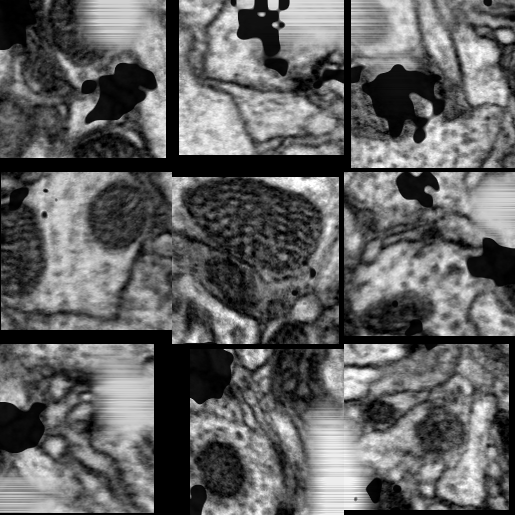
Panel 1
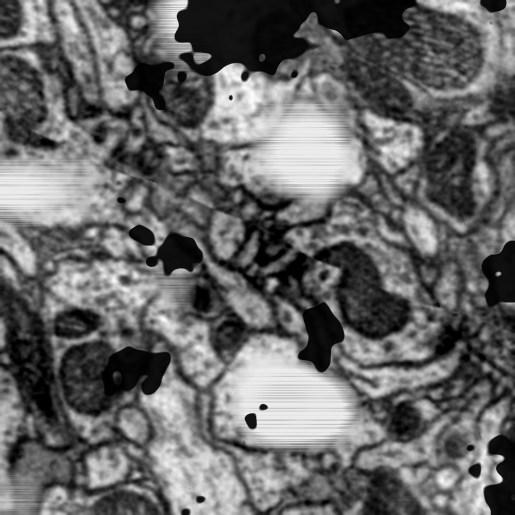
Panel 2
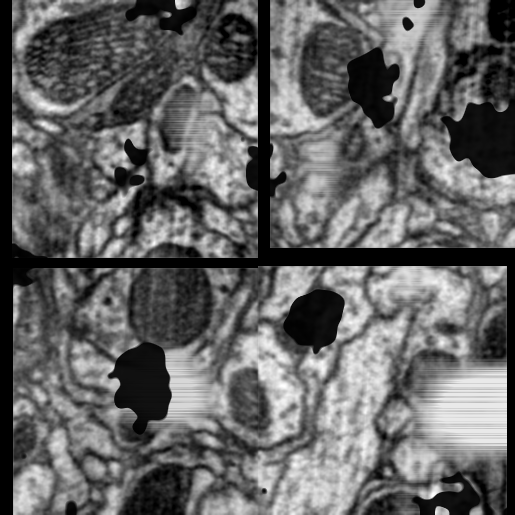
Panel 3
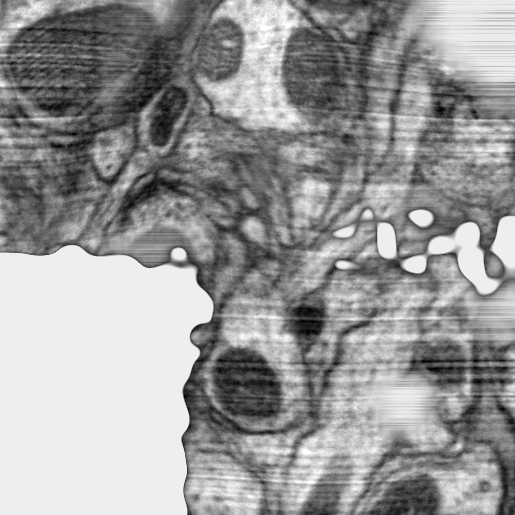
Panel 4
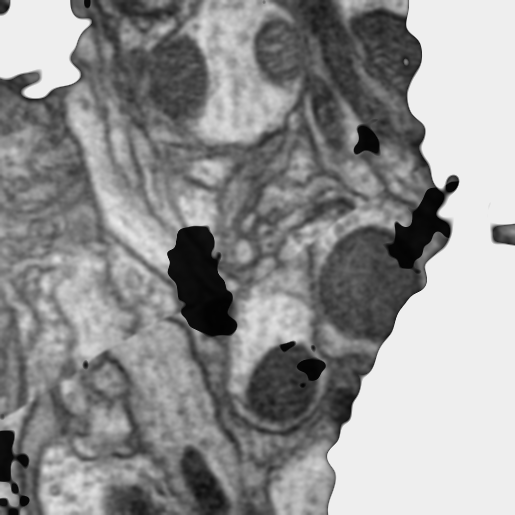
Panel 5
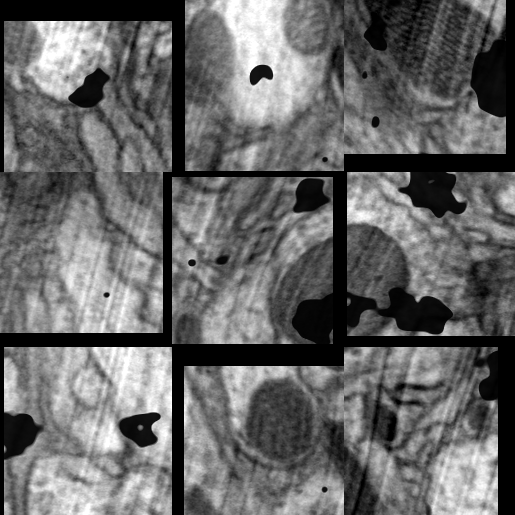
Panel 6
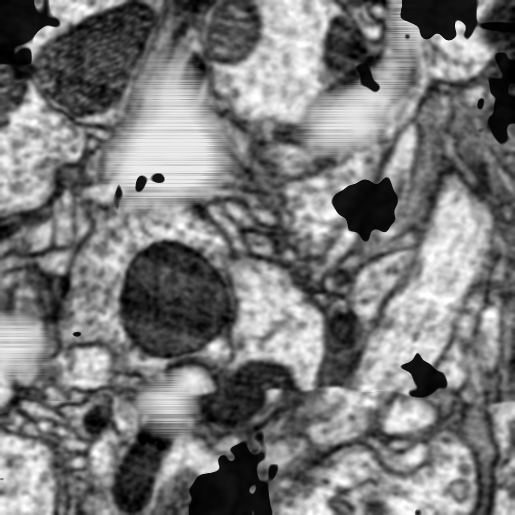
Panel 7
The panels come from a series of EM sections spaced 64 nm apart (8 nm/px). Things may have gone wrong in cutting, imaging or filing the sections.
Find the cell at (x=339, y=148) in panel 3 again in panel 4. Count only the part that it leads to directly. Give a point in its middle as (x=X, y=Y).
(x=300, y=154)

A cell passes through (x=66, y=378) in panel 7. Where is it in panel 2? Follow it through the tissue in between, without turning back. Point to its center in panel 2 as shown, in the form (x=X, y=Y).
(x=379, y=383)

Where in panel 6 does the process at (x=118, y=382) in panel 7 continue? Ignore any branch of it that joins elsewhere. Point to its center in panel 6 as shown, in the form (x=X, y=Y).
(x=362, y=385)

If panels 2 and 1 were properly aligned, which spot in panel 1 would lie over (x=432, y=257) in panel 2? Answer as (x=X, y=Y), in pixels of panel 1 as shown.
(x=293, y=451)

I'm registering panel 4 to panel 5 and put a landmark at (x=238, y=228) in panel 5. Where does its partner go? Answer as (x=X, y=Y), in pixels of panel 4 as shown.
(x=261, y=205)

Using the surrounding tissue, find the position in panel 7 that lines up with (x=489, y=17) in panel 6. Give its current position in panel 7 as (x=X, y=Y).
(x=40, y=45)

